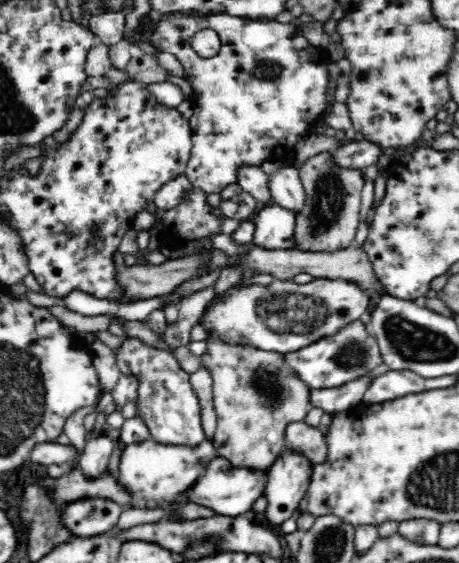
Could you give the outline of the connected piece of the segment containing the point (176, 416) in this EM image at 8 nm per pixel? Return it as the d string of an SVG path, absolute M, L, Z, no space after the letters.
M126 338L122 345L120 351L115 353L118 367L122 373L132 373L140 379L138 415L149 427L150 435L164 444L200 446L205 435L200 421L198 399L190 386L190 374L182 371L174 356L162 349L148 347L135 338Z

